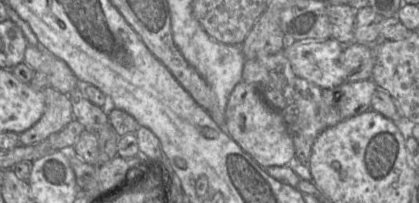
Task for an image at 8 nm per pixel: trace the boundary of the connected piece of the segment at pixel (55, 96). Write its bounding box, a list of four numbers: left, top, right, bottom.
[20,87,74,146]

